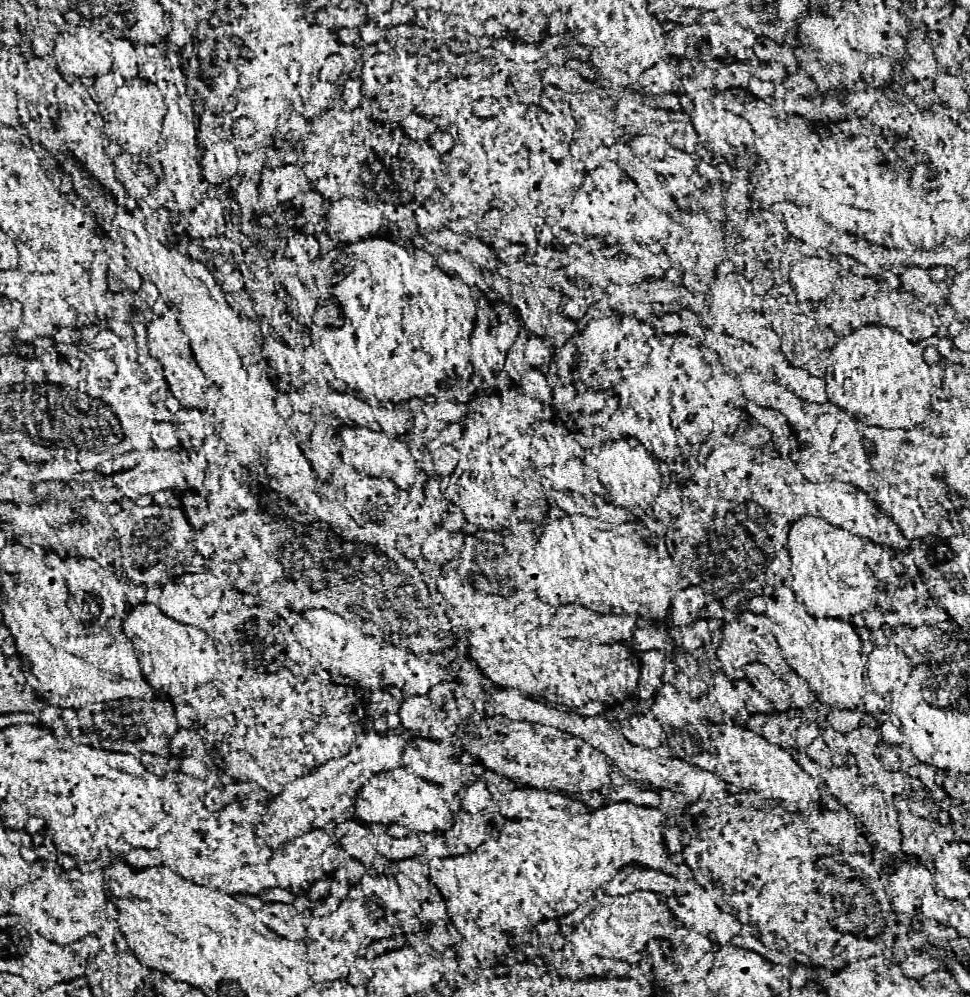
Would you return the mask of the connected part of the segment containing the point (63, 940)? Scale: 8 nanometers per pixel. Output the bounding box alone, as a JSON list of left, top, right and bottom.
[5,860,105,946]

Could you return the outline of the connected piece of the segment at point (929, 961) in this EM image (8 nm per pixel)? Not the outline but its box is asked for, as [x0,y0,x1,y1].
[899,952,937,980]

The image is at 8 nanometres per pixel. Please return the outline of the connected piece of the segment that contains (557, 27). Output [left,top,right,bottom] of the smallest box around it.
[547,12,565,34]

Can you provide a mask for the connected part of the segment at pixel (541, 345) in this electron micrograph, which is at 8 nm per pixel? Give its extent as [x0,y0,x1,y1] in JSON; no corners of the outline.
[525,336,549,366]

